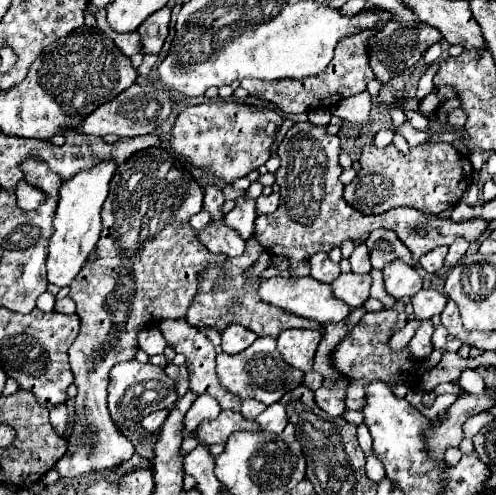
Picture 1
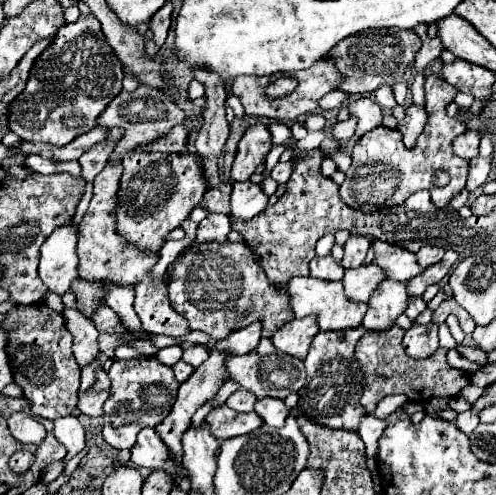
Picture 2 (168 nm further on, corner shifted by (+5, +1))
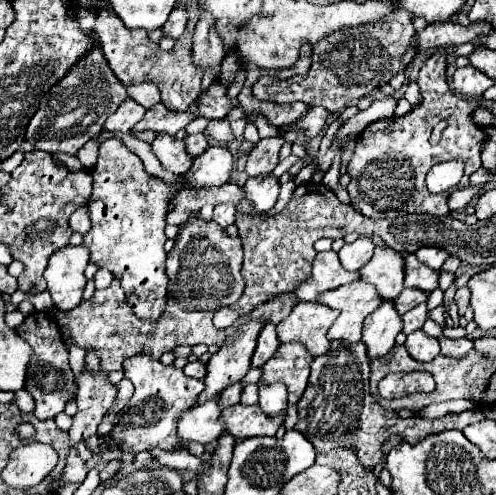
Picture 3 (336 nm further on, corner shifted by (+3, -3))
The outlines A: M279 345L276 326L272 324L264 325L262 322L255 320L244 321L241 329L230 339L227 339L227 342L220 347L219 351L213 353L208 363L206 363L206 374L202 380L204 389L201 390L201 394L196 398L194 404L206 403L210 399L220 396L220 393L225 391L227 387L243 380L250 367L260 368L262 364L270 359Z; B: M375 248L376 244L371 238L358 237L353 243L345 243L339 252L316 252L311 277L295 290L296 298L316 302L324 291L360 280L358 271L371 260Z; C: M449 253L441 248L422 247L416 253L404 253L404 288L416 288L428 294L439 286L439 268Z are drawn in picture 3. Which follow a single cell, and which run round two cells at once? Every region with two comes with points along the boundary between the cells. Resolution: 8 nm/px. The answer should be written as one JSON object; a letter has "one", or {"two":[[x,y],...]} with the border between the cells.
{"A":{"two":[[264,325],[256,336],[255,346],[249,359],[250,366]]},"B":{"two":[[338,252],[337,255],[340,263],[347,270],[357,272]]},"C":{"two":[[414,253],[424,264],[437,271]]}}

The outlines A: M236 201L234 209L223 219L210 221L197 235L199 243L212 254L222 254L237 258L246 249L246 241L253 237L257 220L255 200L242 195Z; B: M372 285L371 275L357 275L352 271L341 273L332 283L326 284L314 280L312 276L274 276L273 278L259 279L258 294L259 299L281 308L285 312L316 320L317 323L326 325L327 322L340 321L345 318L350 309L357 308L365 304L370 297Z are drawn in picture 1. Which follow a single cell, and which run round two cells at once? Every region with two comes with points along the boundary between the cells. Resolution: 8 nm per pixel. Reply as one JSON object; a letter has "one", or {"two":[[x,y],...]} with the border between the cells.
{"A":{"two":[[223,219],[223,223],[245,241]]},"B":{"two":[[329,284],[331,293],[350,308]]}}

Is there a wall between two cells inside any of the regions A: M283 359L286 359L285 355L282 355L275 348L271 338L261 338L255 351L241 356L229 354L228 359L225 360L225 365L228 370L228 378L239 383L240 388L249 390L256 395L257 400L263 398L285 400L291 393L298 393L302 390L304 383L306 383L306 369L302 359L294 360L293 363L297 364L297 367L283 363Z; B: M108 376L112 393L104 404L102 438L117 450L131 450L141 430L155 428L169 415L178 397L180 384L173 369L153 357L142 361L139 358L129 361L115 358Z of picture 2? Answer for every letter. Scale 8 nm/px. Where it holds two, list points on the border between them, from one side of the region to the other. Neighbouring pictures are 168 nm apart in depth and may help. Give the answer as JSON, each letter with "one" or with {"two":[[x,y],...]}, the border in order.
{"A":"one","B":"one"}

